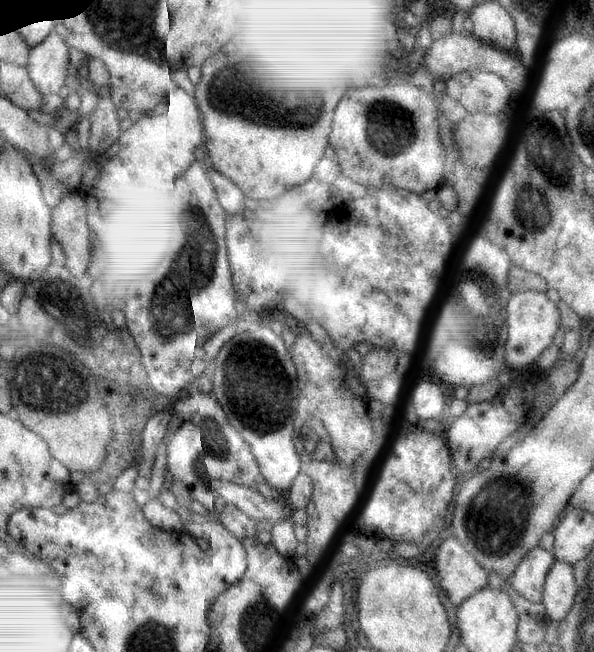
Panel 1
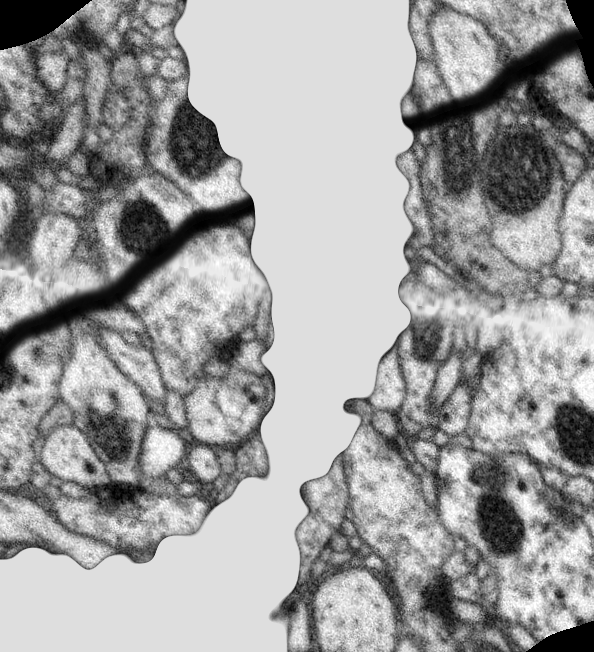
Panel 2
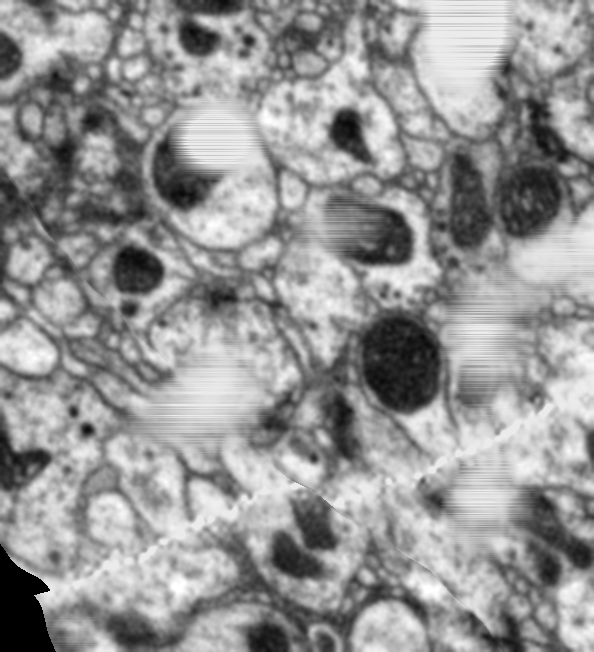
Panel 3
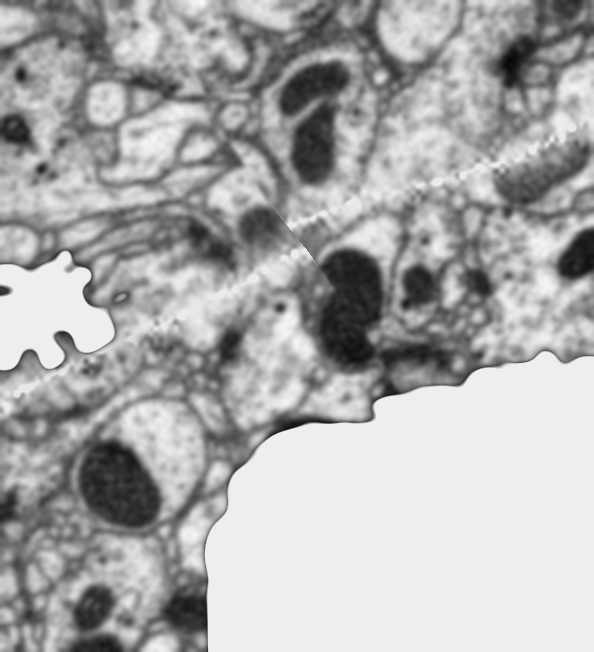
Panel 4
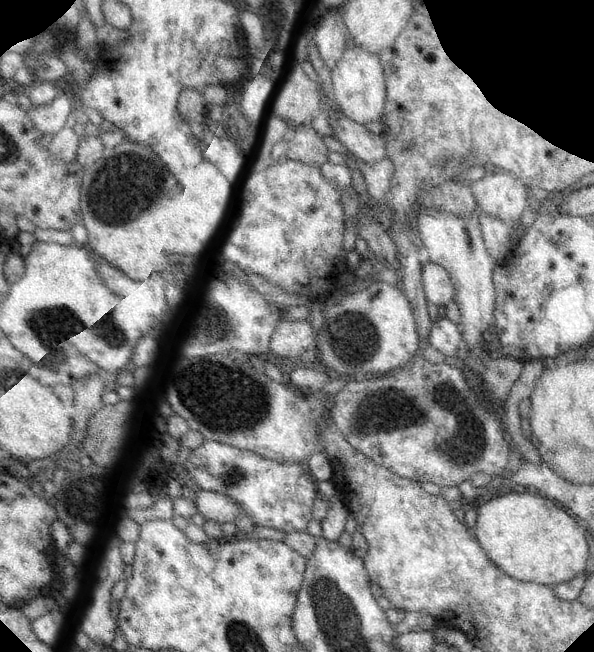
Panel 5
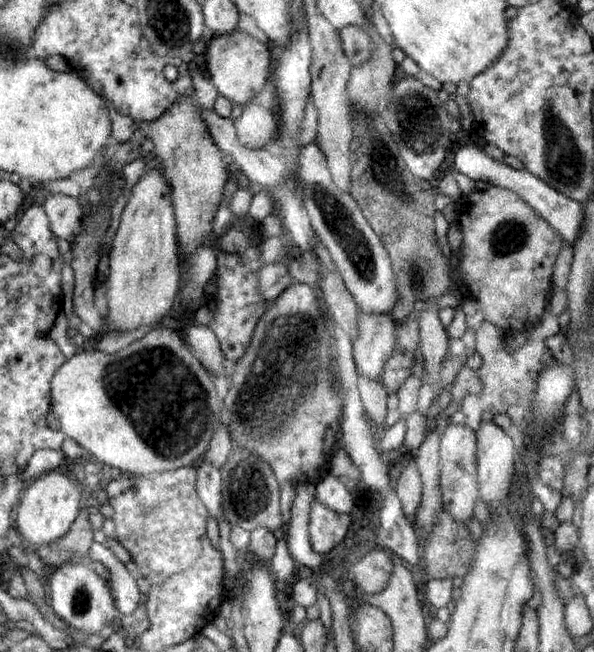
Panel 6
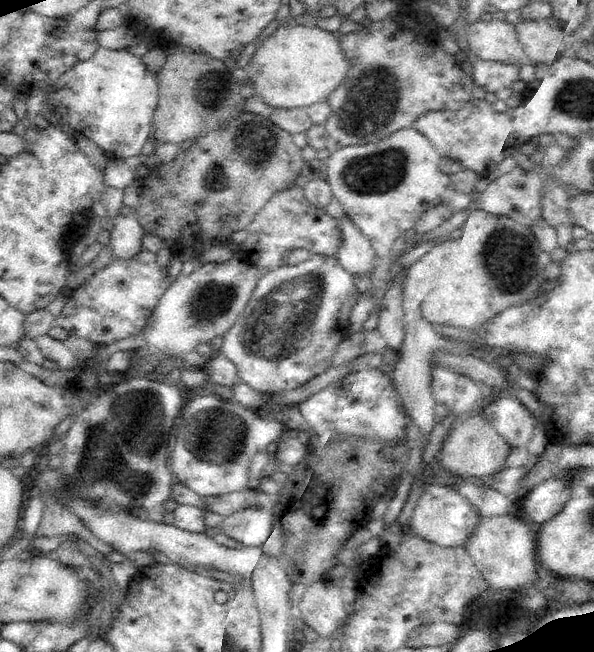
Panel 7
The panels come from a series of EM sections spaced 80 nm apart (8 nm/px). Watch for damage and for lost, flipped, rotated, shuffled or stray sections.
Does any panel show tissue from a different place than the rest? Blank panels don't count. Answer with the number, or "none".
6

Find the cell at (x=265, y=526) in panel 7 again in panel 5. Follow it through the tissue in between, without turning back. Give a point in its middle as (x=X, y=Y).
(x=437, y=291)

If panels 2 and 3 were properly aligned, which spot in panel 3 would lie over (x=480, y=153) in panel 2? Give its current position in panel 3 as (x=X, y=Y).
(x=488, y=195)

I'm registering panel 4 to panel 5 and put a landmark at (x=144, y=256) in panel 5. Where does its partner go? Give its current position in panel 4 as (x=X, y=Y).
(x=182, y=466)

